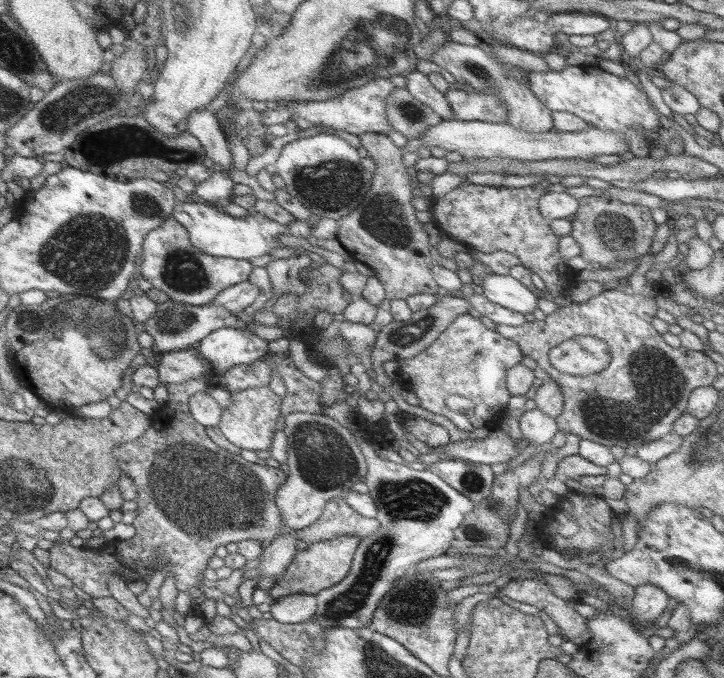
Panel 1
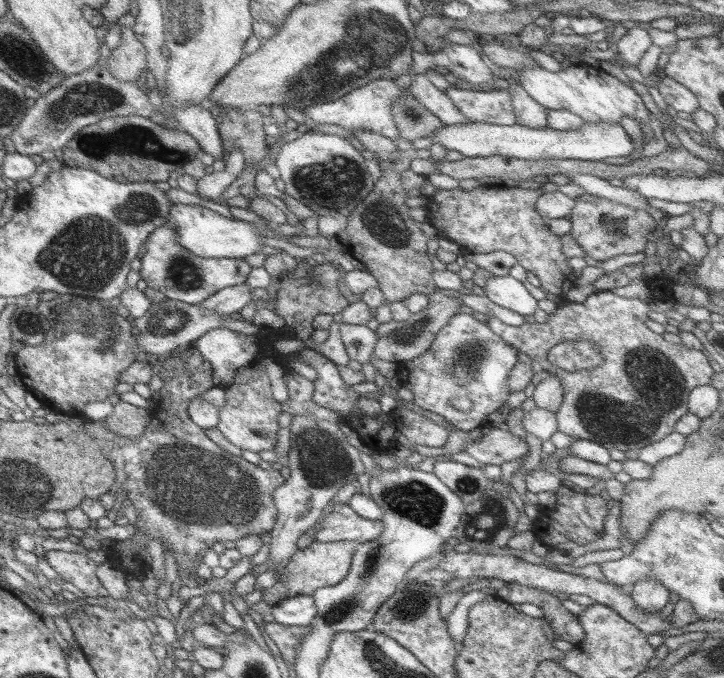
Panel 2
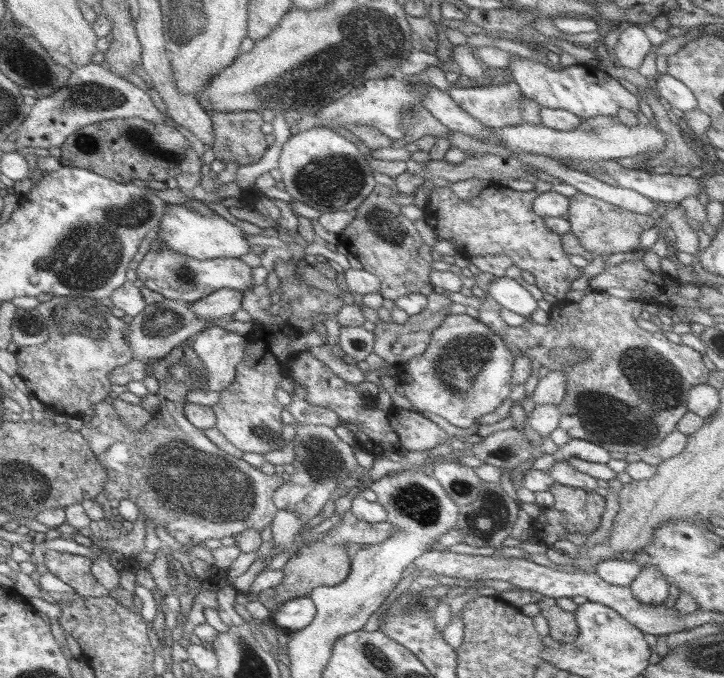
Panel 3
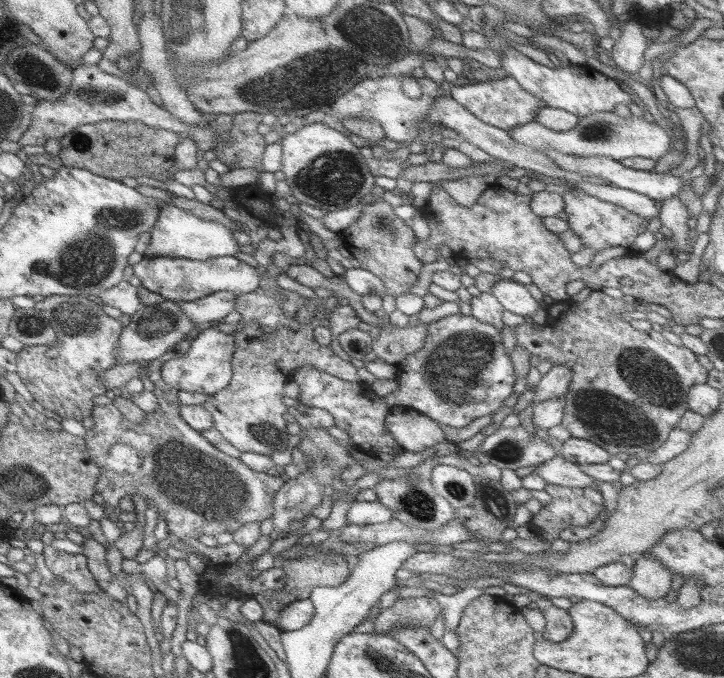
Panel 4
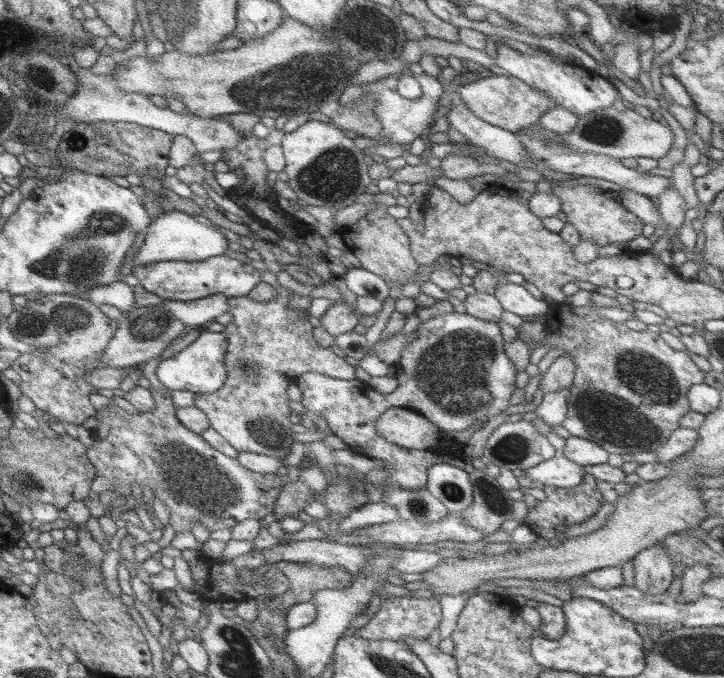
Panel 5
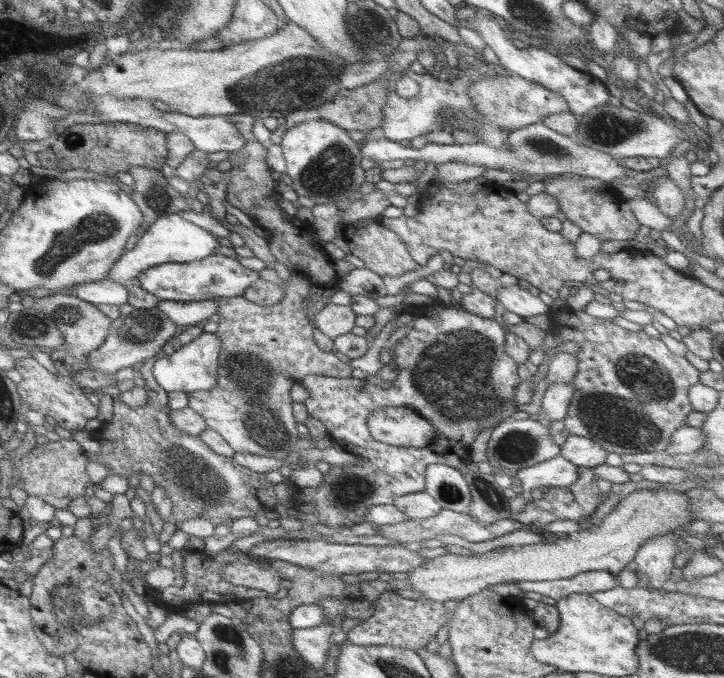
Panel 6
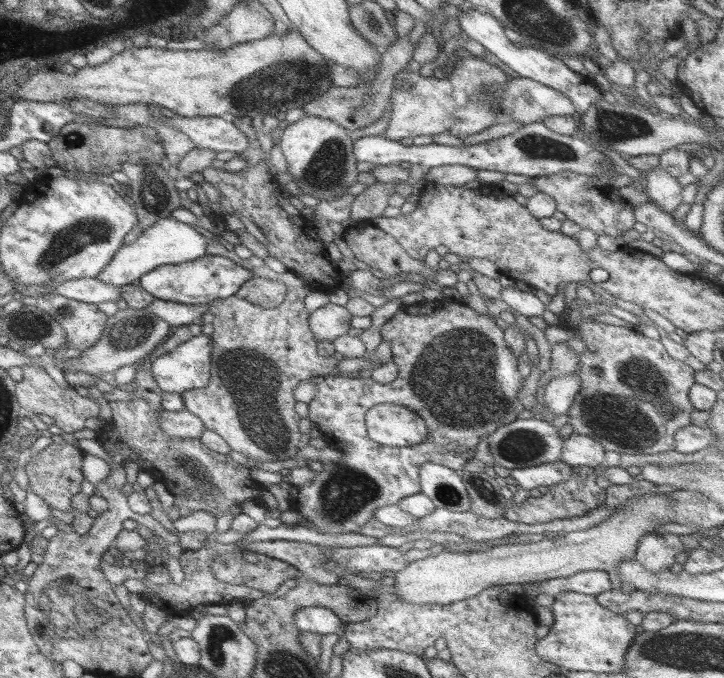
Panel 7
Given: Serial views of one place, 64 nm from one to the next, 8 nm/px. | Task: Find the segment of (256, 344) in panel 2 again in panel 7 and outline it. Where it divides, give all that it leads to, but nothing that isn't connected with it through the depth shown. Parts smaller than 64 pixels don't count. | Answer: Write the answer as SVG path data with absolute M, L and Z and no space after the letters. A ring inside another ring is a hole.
M194 336L173 348L171 352L158 356L150 364L150 373L163 393L181 393L193 388L203 388L210 379L210 356L212 342L209 336Z

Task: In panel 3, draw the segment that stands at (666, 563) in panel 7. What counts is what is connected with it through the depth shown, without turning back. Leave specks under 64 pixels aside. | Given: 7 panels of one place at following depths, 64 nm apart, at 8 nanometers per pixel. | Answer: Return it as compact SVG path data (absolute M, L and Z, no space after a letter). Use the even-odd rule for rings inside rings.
M650 565L639 569L639 575L628 586L631 594L641 604L661 604L667 598L669 585L661 573Z

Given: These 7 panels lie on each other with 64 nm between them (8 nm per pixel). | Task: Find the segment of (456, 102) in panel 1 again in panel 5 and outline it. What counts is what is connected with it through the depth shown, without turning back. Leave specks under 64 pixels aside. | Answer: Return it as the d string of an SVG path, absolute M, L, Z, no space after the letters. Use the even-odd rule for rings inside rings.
M491 76L473 80L469 84L456 87L455 100L459 100L469 112L479 117L483 122L515 133L523 130L529 125L535 124L536 120L547 109L555 107L553 101L545 95L531 89L531 87L521 83L511 76Z

